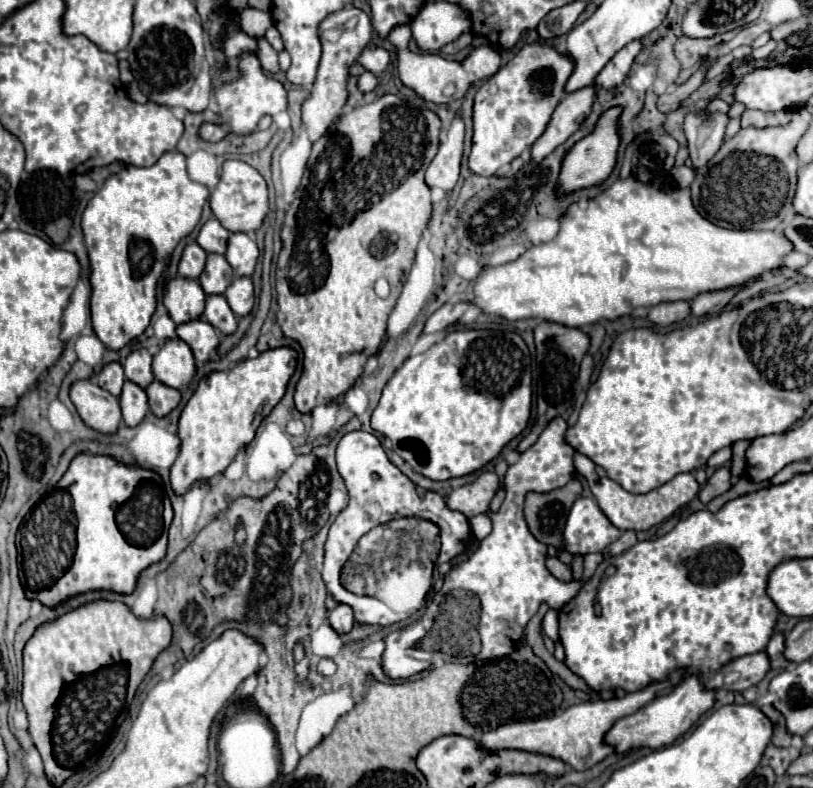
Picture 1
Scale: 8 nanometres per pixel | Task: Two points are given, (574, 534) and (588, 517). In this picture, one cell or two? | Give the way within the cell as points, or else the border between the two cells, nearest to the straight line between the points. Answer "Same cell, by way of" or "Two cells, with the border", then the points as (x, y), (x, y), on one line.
Same cell, by way of (579, 519)

